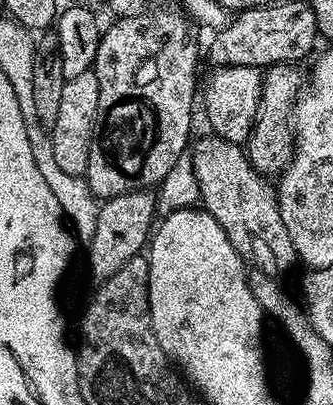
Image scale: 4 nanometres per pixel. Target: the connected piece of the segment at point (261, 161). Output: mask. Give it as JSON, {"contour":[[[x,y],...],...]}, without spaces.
{"contour":[[[276,65],[266,68],[263,76],[263,96],[259,106],[259,117],[255,120],[251,136],[247,138],[245,150],[247,160],[264,177],[282,175],[291,163],[291,158],[295,155],[295,144],[293,142],[295,105],[305,83],[304,72],[302,75],[298,71],[299,69],[295,65]]]}

